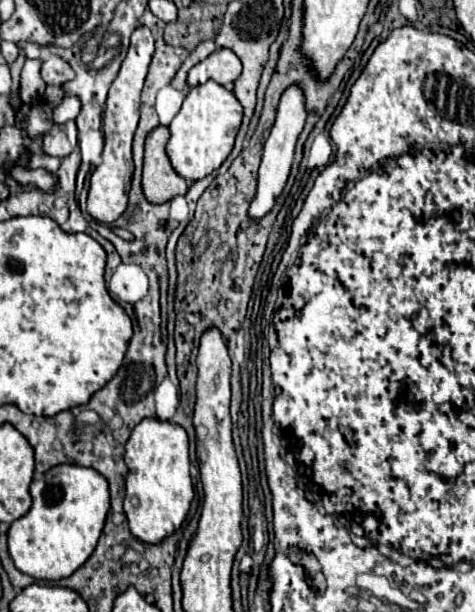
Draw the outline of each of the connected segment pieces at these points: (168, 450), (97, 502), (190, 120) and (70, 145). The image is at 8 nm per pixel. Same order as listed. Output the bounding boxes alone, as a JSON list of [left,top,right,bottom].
[[125,419,193,545],[9,463,109,581],[167,79,243,183],[43,121,77,157]]

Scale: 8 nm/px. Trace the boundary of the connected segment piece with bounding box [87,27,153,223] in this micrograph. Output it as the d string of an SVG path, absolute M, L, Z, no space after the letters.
M137 27L131 35L131 45L121 65L121 71L117 79L111 83L111 89L107 95L107 105L105 105L105 115L103 115L103 133L105 133L105 149L101 155L103 163L91 175L87 211L93 219L101 223L113 223L127 209L127 197L129 197L131 177L133 177L131 143L133 143L133 133L139 123L139 95L143 89L145 75L149 71L151 59L153 59L153 35L147 27Z

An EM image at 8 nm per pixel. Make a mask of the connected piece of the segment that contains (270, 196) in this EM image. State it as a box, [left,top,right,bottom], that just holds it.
[249,87,307,223]

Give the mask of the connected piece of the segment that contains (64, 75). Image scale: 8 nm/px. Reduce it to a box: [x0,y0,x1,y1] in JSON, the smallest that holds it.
[41,55,73,85]

